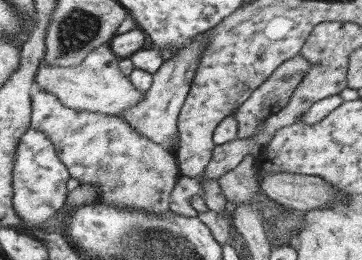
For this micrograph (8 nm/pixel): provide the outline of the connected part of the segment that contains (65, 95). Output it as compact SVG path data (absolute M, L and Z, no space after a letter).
M100 44L90 50L77 66L51 66L40 62L34 80L40 90L47 91L67 108L120 116L120 112L131 108L143 97L144 92L137 90L118 67L120 58L110 51L108 44Z

